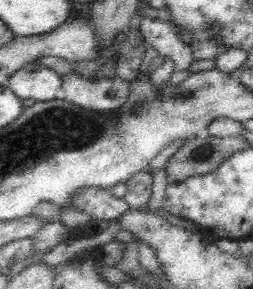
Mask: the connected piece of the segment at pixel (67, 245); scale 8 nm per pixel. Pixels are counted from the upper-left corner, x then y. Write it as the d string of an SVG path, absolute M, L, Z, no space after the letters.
M113 220L109 226L100 234L93 237L85 237L74 240L64 240L62 243L50 249L45 257L42 257L40 264L48 264L48 266L58 266L68 263L67 261L74 257L78 252L88 248L101 246L102 244L111 242L114 235L120 231L118 220Z

